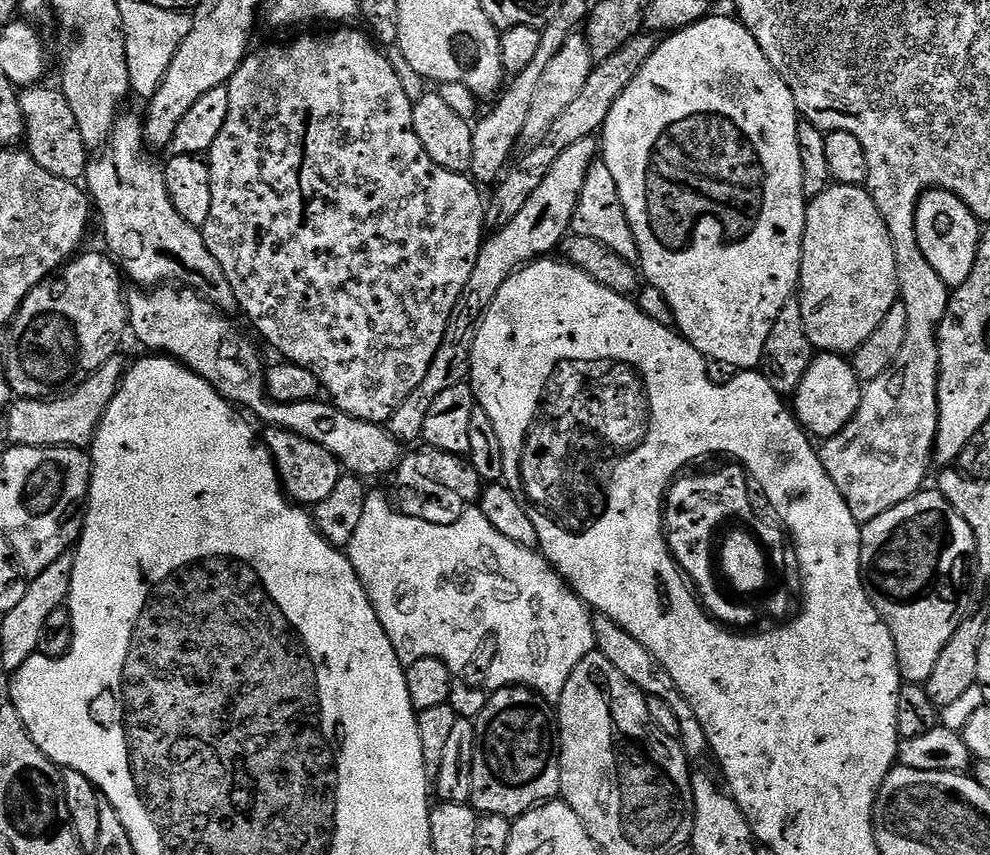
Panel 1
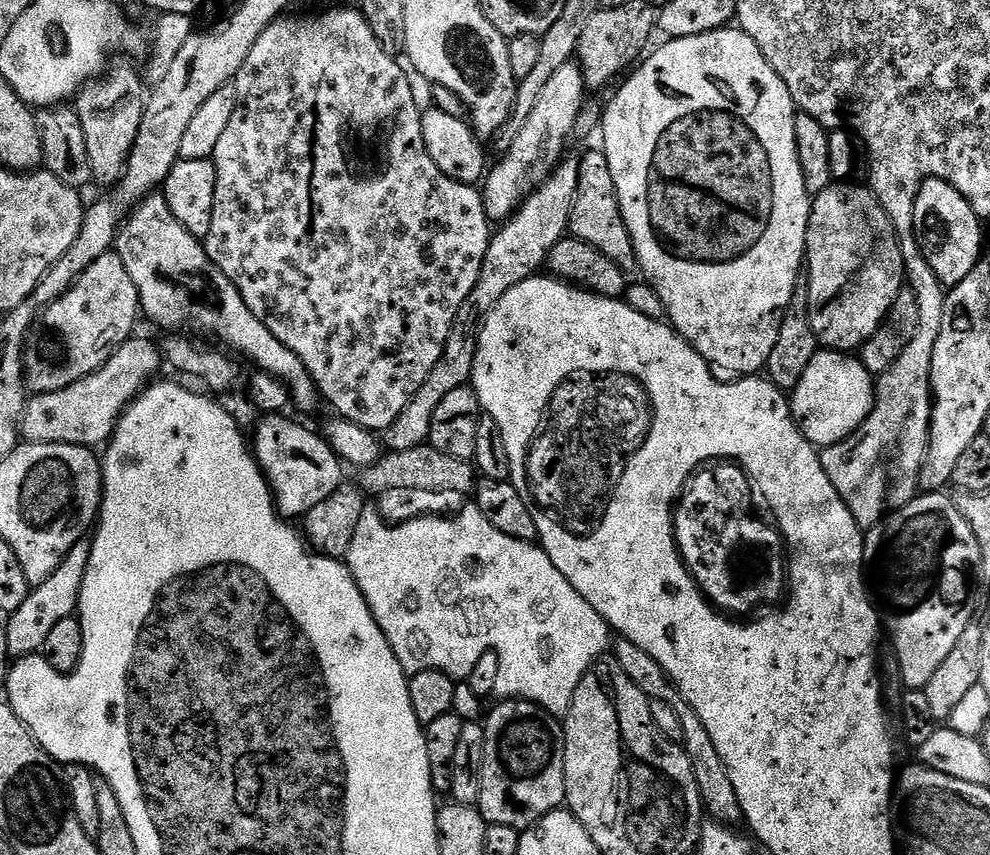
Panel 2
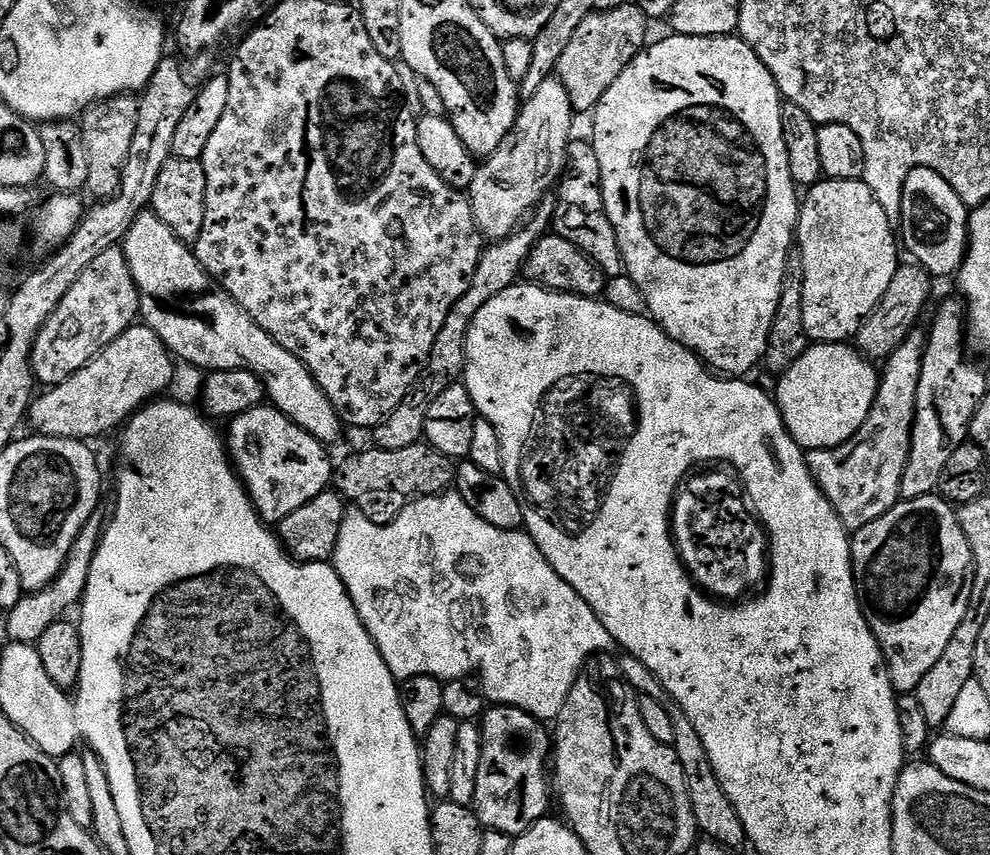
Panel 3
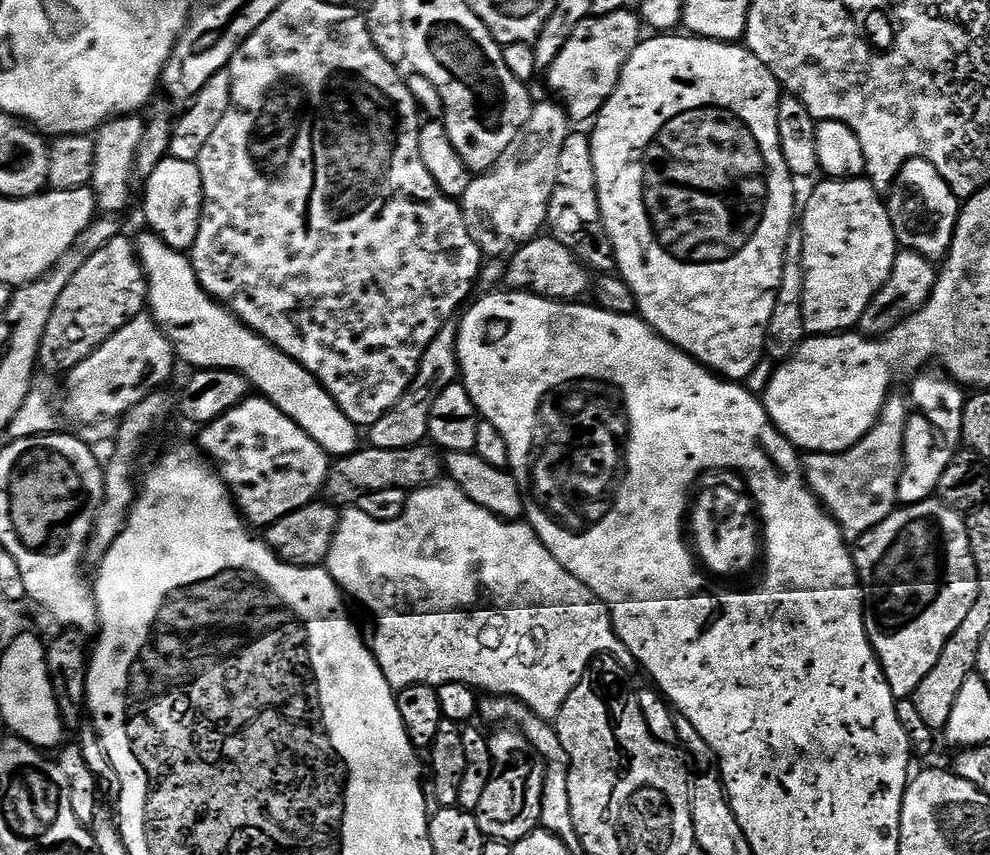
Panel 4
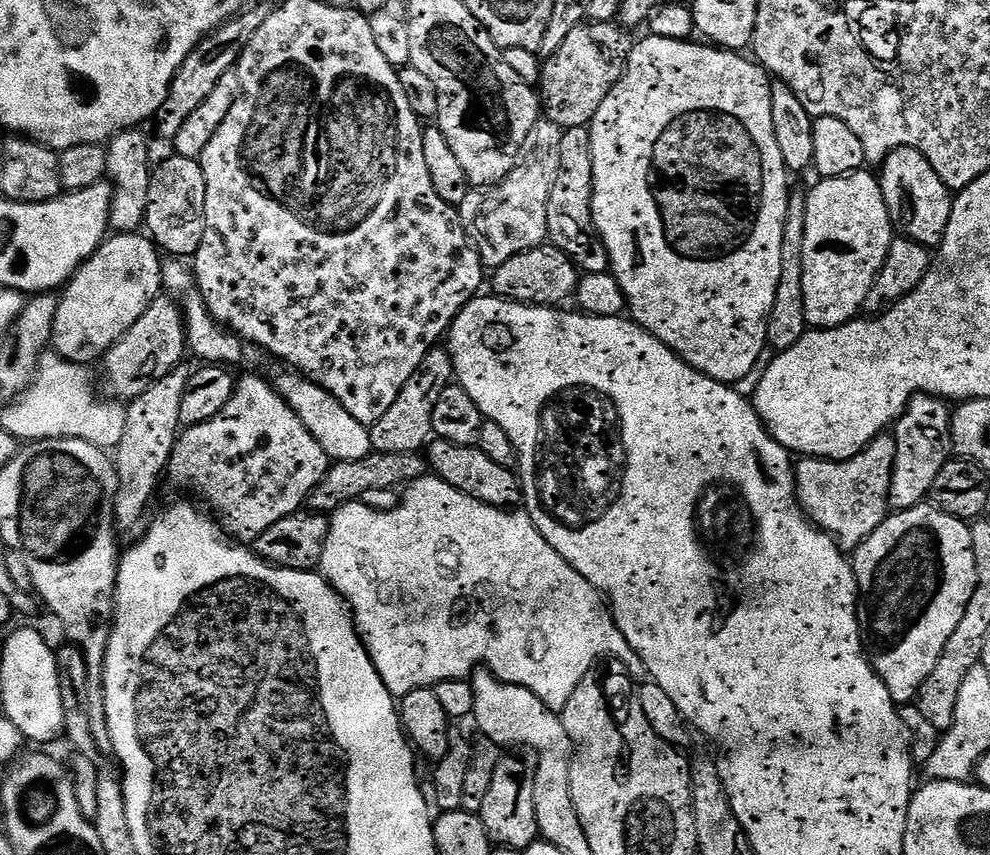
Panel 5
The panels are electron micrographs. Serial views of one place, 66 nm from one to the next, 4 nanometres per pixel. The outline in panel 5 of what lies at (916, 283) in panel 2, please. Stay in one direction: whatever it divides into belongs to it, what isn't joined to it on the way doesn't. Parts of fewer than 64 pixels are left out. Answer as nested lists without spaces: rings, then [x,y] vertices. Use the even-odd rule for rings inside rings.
[[[881,434],[848,460],[800,458],[795,461],[796,501],[800,503],[800,509],[817,528],[835,537],[845,553],[855,552],[857,546],[874,534],[890,515],[888,490],[895,449],[895,439]]]

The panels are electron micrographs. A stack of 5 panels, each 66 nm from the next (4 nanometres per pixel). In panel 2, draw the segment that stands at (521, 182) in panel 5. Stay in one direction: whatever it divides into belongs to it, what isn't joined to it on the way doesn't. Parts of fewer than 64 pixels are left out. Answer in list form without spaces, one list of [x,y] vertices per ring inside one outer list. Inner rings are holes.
[[[563,64],[558,70],[554,70],[554,74],[550,74],[550,82],[542,86],[530,114],[519,121],[520,129],[517,130],[512,145],[505,150],[504,157],[493,168],[491,165],[482,181],[484,210],[489,221],[507,220],[528,199],[530,193],[546,182],[548,175],[565,155],[564,142],[575,129],[576,118],[586,100],[584,95],[586,89],[579,64]]]

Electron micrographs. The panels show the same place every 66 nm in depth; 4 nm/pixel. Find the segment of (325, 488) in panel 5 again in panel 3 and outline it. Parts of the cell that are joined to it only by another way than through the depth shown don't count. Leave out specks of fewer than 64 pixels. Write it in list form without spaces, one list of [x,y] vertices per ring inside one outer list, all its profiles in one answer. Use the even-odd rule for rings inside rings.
[[[427,442],[406,446],[402,450],[369,448],[369,452],[360,452],[350,457],[341,468],[335,469],[334,488],[345,501],[364,500],[379,492],[397,492],[400,496],[408,496],[404,498],[439,496],[449,491],[457,479],[458,472],[453,461]]]

